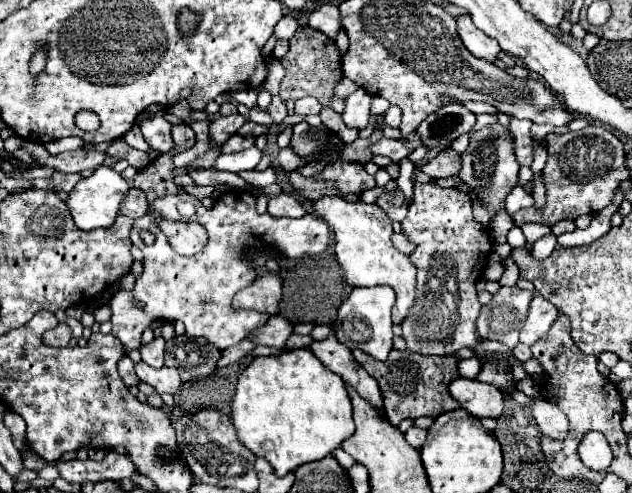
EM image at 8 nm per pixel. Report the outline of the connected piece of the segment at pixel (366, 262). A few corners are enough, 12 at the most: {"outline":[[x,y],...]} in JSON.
{"outline":[[314,202],[350,286],[388,284],[392,322],[416,302],[414,264],[376,204]]}

